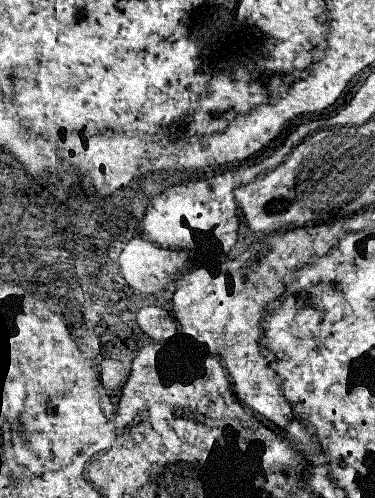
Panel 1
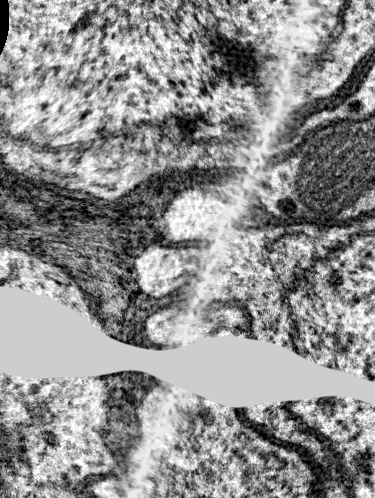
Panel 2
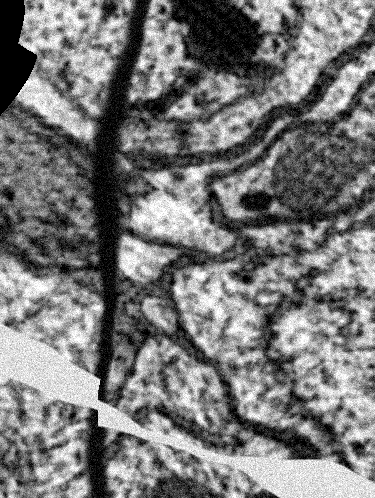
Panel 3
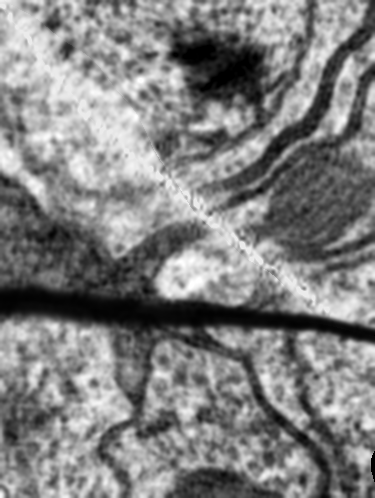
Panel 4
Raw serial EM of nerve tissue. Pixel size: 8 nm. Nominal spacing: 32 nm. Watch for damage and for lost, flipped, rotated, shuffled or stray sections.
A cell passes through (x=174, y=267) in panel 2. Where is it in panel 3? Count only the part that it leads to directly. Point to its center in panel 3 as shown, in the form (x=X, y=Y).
(x=139, y=260)

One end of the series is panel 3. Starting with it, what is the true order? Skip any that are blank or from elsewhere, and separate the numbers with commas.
3, 1, 4, 2

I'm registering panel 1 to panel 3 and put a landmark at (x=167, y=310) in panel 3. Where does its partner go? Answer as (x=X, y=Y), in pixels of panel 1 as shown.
(x=165, y=320)

